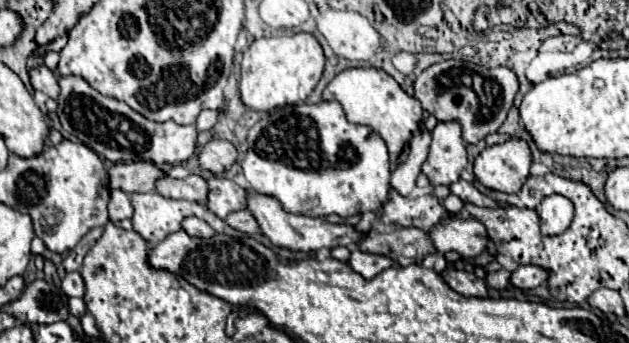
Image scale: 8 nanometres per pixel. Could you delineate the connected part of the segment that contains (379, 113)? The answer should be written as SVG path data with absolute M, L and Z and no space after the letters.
M378 67L344 69L326 85L326 89L322 91L322 99L338 101L350 123L372 127L384 139L390 153L390 171L406 161L410 151L410 139L420 127L424 111L418 99L410 97L386 71Z

